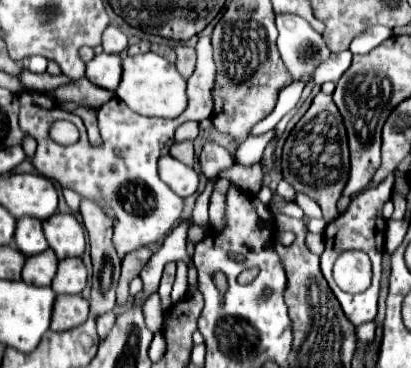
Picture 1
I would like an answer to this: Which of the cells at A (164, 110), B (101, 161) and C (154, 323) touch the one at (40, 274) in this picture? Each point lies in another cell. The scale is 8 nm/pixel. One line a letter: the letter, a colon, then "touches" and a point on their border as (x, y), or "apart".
A: apart
B: apart
C: apart

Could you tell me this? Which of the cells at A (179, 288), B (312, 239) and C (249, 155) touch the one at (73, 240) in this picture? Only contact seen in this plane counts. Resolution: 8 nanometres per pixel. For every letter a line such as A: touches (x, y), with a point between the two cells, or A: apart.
A: apart
B: apart
C: apart

